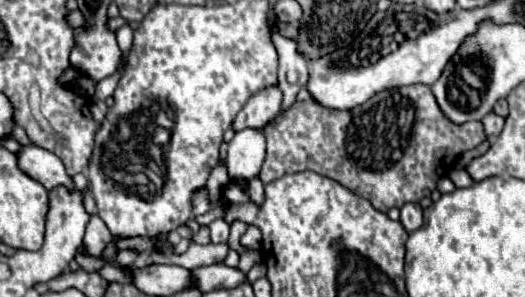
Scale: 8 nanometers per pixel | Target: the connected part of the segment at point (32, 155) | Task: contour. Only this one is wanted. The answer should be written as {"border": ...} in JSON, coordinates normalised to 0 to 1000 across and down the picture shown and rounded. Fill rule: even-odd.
{"border":[[[42,488],[30,515],[30,535],[34,562],[88,636],[103,636],[103,623],[133,623],[133,636],[141,636],[141,616],[126,589],[118,542],[103,515],[72,488]]]}

